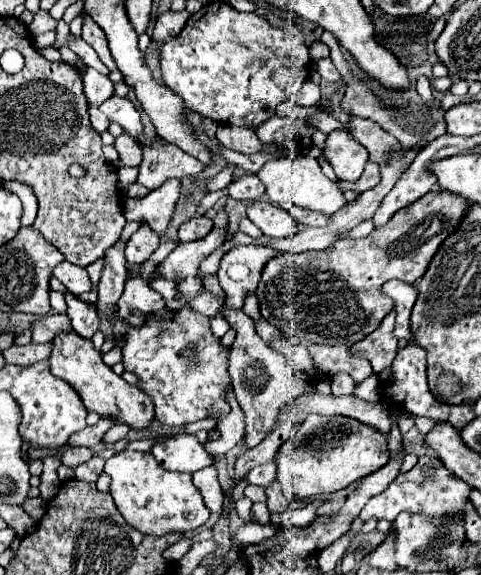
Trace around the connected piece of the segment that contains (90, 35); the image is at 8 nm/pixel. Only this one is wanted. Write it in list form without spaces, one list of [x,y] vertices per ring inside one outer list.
[[[91,17],[83,19],[83,35],[81,37],[95,49],[95,53],[99,55],[99,59],[105,63],[105,67],[109,71],[117,69],[113,65],[113,57],[109,57],[109,47],[105,45],[105,33],[101,33],[101,29],[97,29],[97,23]]]

